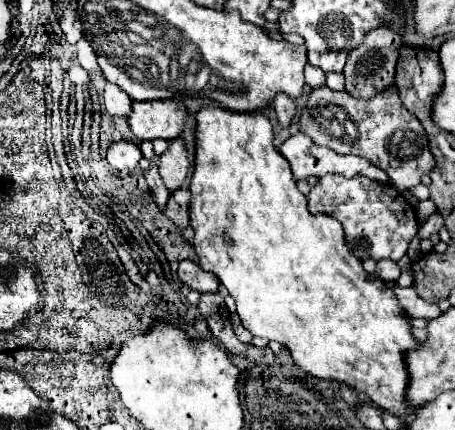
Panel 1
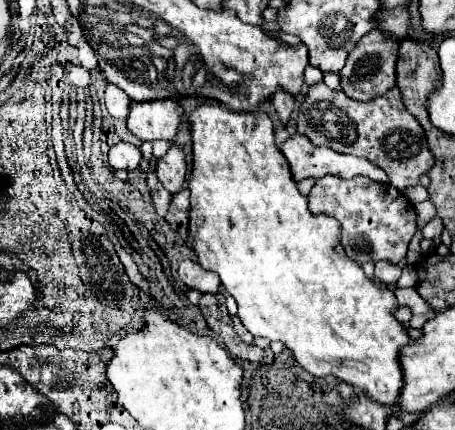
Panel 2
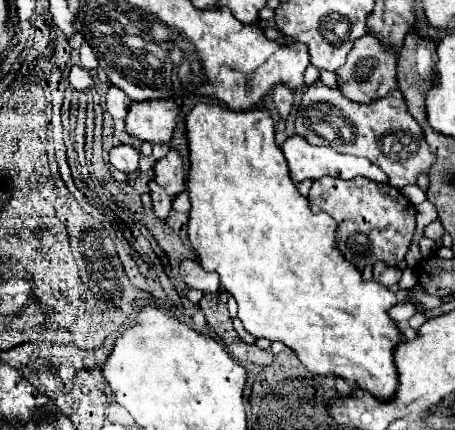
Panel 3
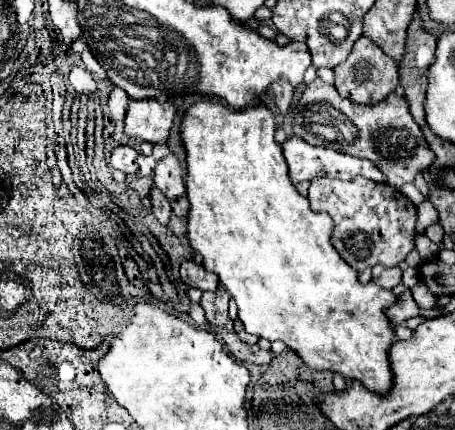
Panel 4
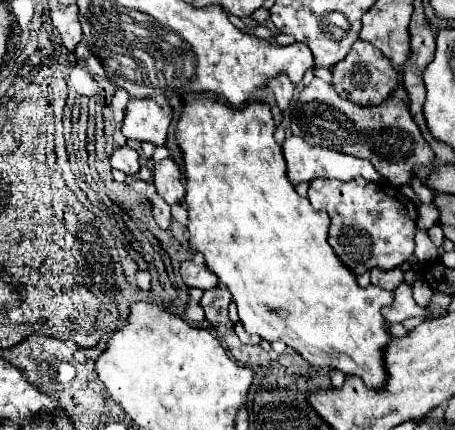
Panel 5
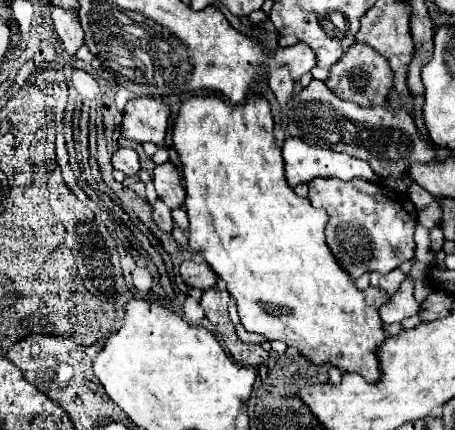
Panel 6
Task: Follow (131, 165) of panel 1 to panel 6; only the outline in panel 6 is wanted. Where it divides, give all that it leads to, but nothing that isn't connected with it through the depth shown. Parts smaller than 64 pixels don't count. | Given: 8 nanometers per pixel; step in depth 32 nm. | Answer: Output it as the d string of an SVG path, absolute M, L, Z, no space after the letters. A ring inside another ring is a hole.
M120 148L114 156L112 156L112 166L120 172L124 172L126 176L138 174L140 172L140 160L138 154L132 148Z

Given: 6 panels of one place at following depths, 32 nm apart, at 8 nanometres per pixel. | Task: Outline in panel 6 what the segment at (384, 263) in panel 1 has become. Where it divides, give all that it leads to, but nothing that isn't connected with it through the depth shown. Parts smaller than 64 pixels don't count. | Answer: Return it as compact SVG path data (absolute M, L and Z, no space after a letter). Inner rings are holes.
M400 270L390 272L388 276L380 276L380 274L374 274L374 272L370 274L370 286L384 290L388 296L392 296L398 290L402 280L404 280L404 274Z

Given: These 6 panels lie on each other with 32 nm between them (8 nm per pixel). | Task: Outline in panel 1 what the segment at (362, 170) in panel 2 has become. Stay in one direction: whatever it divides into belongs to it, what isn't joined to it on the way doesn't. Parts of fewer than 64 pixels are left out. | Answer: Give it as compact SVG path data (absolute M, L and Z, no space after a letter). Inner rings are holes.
M302 132L290 136L278 150L280 150L282 156L290 162L290 168L292 168L292 174L294 174L296 180L304 180L304 178L308 178L308 176L322 178L324 174L342 174L344 178L352 178L352 176L360 174L360 176L366 176L366 178L376 180L376 182L388 182L386 172L380 170L380 168L376 168L376 166L370 164L368 160L358 158L358 156L342 156L342 154L332 152L330 148L316 146L316 144L312 144L312 140L308 140L308 136L304 136Z

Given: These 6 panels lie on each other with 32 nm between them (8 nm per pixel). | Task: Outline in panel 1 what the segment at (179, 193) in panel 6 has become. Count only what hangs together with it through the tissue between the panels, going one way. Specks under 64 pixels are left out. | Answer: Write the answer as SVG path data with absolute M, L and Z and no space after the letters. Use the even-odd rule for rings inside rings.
M176 138L170 142L168 150L158 158L158 172L160 172L160 178L164 180L164 186L170 192L182 188L188 168L190 168L190 162L186 156L184 142Z

